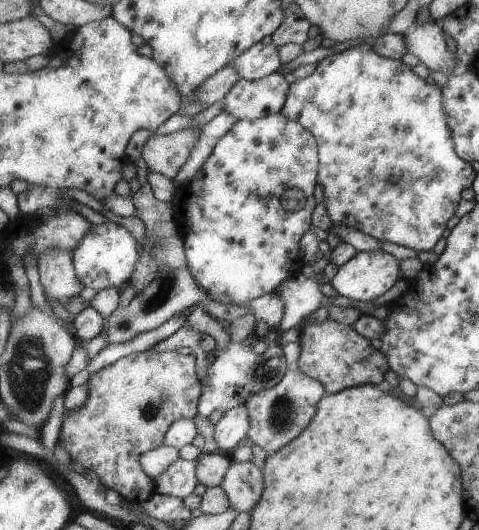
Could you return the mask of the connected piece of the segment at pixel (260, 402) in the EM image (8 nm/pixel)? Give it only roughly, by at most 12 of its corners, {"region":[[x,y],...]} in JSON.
{"region":[[286,343],[286,376],[252,394],[248,437],[276,454],[310,426],[328,394]]}

